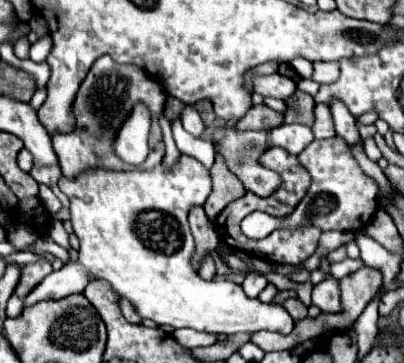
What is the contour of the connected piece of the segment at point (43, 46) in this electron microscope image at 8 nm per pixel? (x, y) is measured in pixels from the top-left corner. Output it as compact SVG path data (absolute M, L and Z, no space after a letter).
M45 35L45 37L39 39L35 45L31 45L31 49L29 49L29 59L35 61L35 63L41 63L41 61L47 59L49 51L51 51L51 37Z

